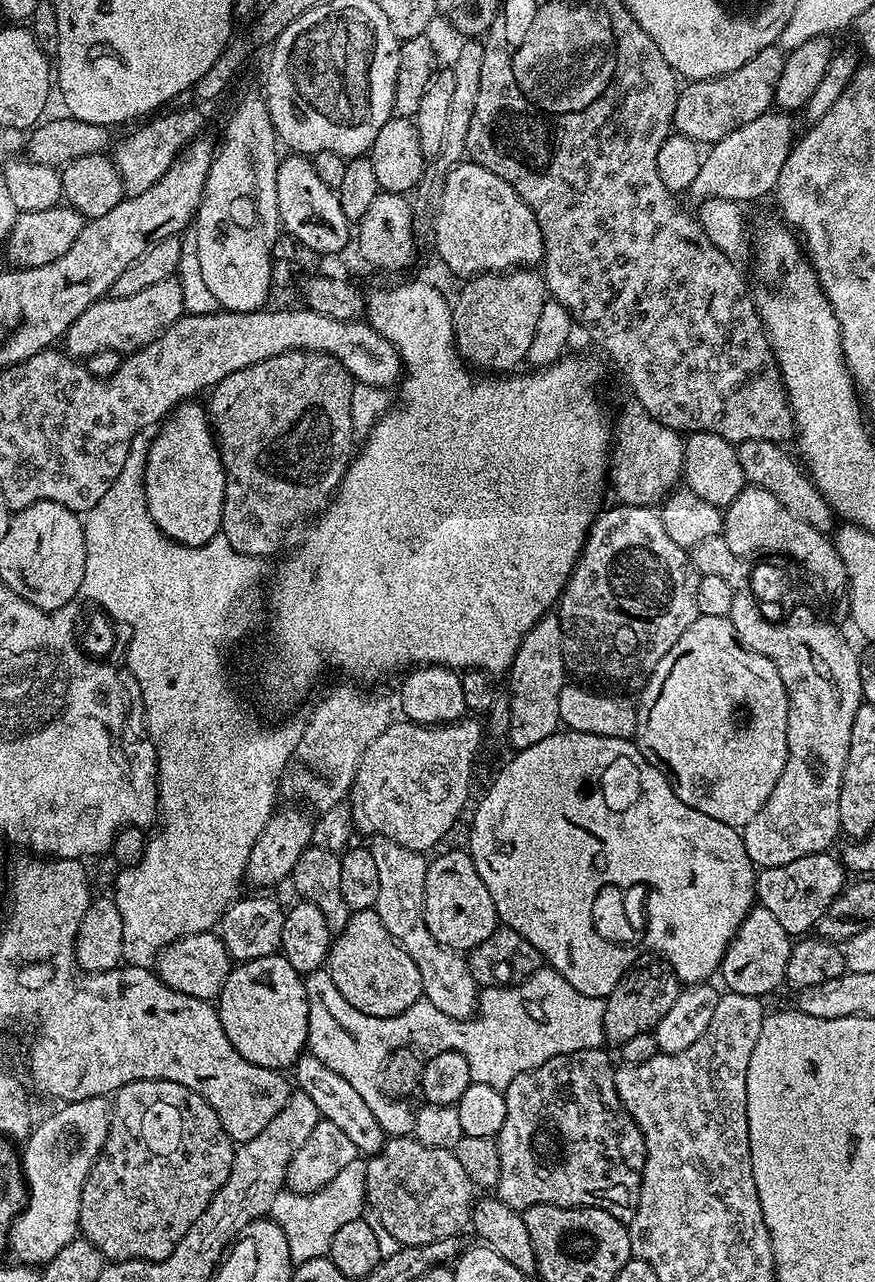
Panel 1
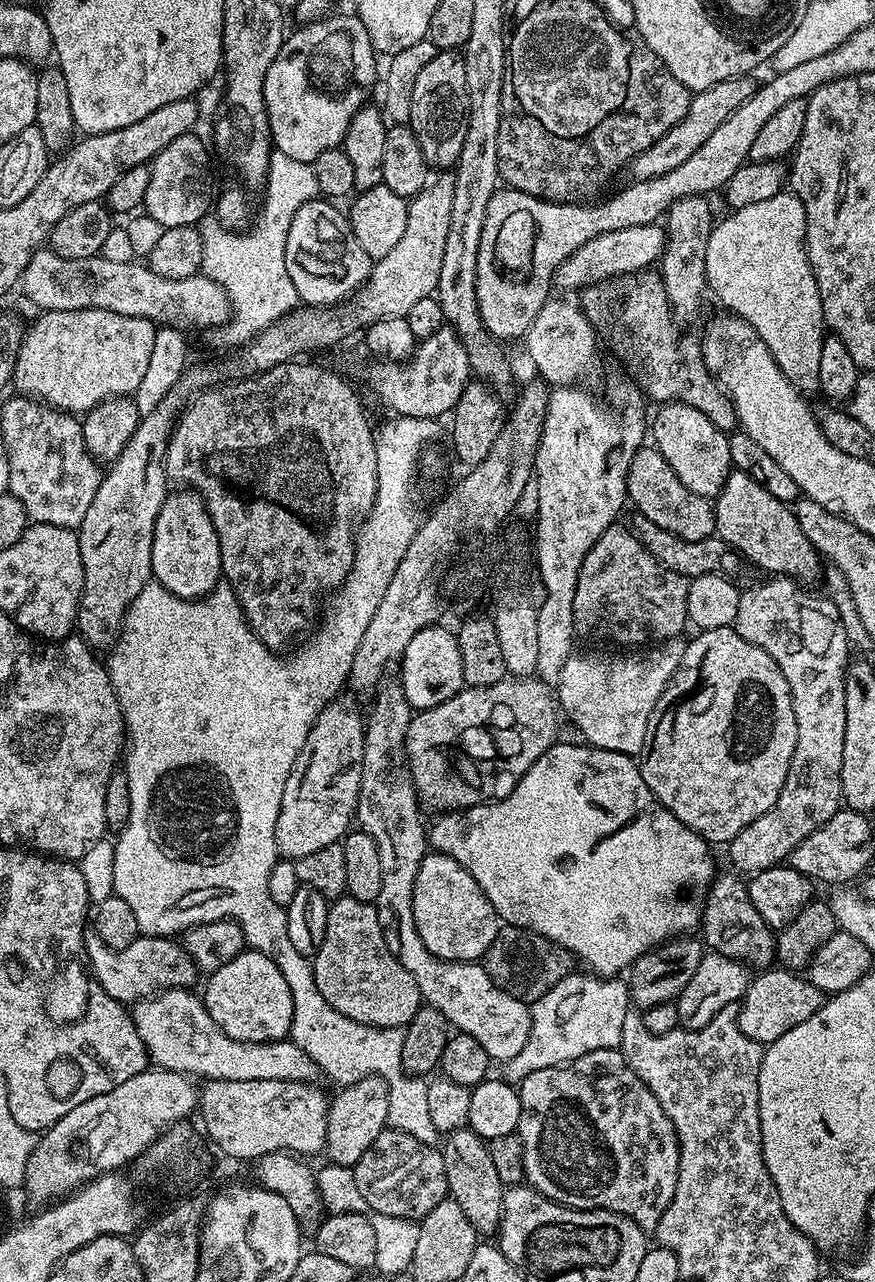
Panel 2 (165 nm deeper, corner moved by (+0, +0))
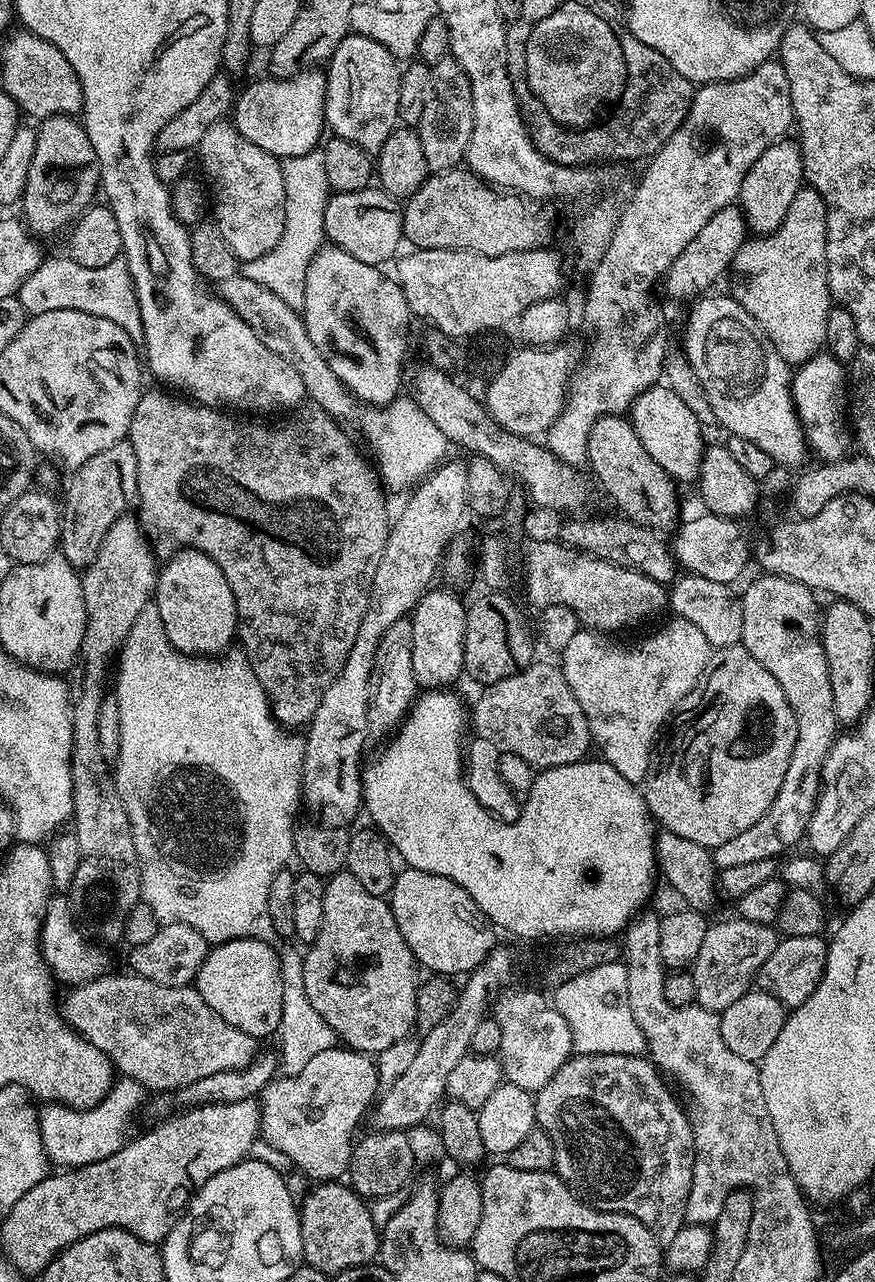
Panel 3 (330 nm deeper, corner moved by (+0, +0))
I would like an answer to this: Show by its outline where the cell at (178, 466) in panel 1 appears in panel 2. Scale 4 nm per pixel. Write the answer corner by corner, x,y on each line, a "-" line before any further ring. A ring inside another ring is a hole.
191,490
173,491
164,500
154,526
152,574
170,594
183,600
198,600
209,596
221,583
220,543
214,522
206,510
204,500

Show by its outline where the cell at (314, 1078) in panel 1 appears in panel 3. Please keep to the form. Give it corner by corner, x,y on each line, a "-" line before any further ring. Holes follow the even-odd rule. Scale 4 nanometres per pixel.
105,974
67,989
68,997
62,1000
62,1015
77,1035
93,1044
110,1058
113,1069
121,1077
136,1080
145,1090
156,1092
183,1090
198,1078
210,1078
222,1070
246,1068
254,1055
254,1037
242,1034
230,1022
218,1018
210,1006
196,992
195,987
167,988
135,974
112,976

